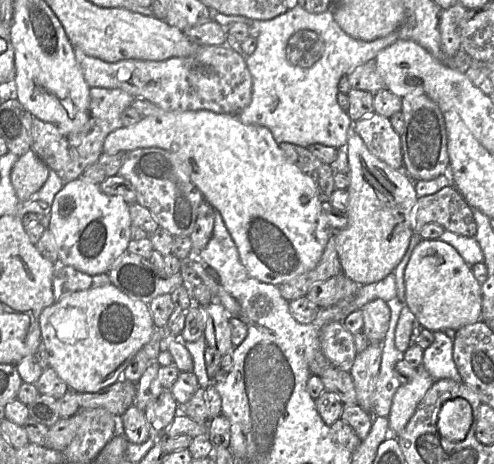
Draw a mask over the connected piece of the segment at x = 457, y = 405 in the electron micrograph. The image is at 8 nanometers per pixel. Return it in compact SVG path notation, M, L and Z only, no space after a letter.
M463 398L446 401L438 415L437 428L440 434L450 441L465 439L473 423L473 410Z

